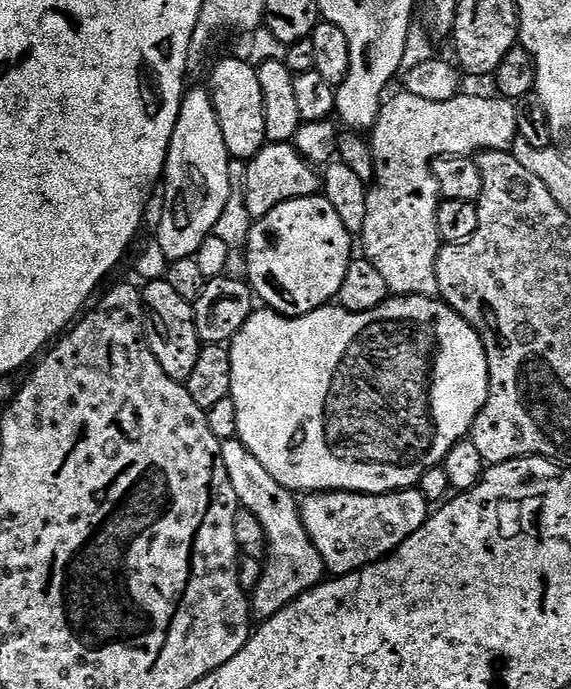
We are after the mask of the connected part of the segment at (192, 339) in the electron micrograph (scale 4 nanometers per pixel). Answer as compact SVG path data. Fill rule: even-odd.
M167 278L162 280L150 280L143 285L144 315L146 317L146 339L148 349L158 358L158 366L166 370L170 378L187 382L195 363L198 362L198 354L201 350L194 307L186 298L181 298L170 287Z

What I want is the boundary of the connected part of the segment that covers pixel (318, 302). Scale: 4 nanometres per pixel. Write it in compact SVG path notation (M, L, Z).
M323 194L303 196L282 206L274 206L270 214L255 221L250 230L248 247L248 273L246 279L257 297L265 300L267 307L281 316L305 316L314 310L331 305L340 295L342 278L346 278L348 264L354 258L353 233L342 226L342 218Z

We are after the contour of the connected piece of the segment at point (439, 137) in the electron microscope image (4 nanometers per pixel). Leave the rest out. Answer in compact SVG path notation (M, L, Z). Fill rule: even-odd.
M397 91L396 97L385 99L380 106L376 125L370 129L372 157L376 178L368 189L366 226L359 232L364 239L363 255L386 278L389 293L398 296L439 297L436 263L442 247L438 234L438 206L441 202L440 187L432 173L432 162L440 156L472 156L481 152L507 152L516 141L518 118L511 100L492 96L467 96L461 94L450 102L426 102L414 94Z

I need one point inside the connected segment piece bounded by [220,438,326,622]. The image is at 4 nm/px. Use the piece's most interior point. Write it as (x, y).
(293, 567)

